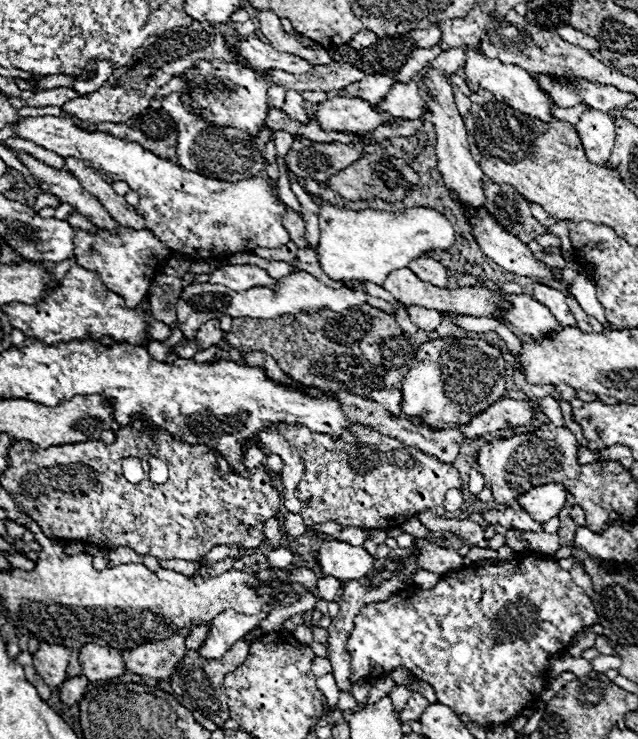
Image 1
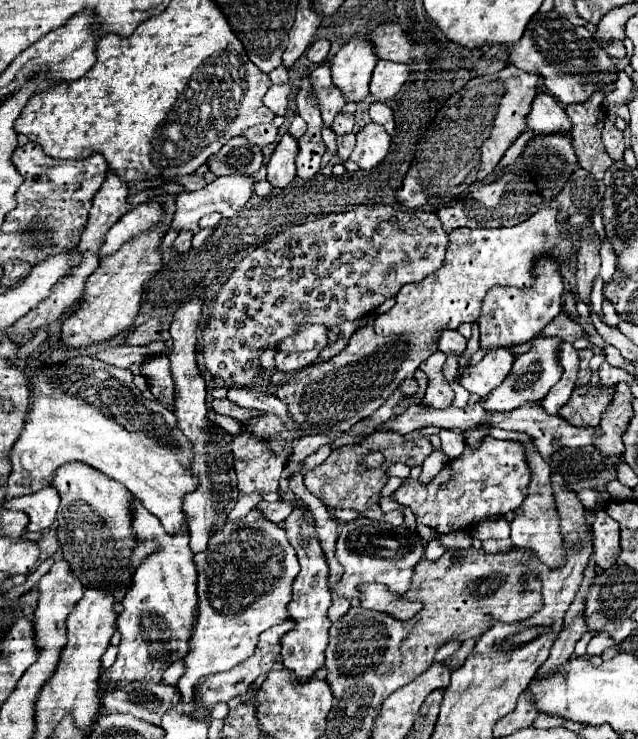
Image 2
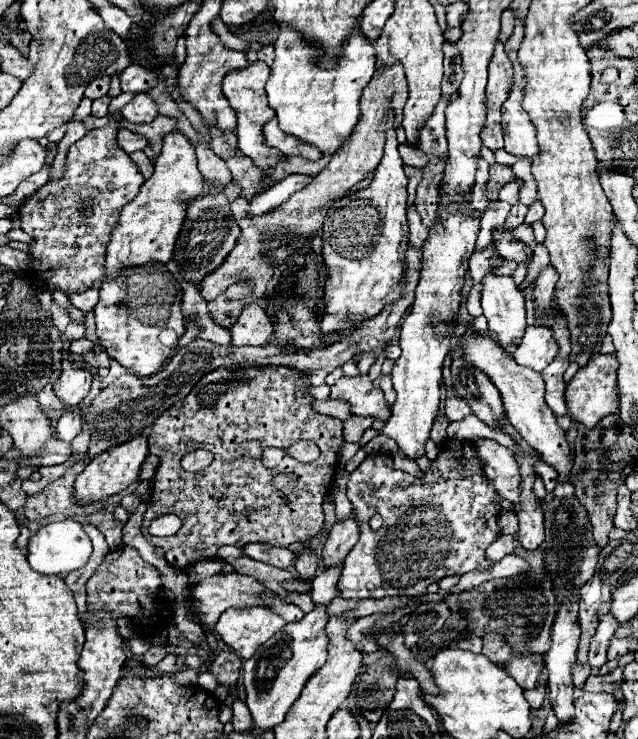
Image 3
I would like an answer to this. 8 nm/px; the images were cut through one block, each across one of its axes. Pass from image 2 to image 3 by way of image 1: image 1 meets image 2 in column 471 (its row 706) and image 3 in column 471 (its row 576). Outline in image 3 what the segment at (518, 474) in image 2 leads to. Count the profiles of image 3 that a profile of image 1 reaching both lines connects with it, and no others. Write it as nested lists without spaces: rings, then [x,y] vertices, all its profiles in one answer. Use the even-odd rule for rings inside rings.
[[[446,440],[440,448],[438,458],[430,462],[430,468],[422,472],[422,476],[412,476],[408,472],[396,470],[392,466],[392,454],[372,452],[350,474],[346,492],[354,506],[360,538],[342,566],[342,574],[338,580],[338,590],[342,598],[412,598],[424,594],[430,584],[442,580],[444,576],[462,576],[472,570],[488,570],[494,564],[486,558],[486,548],[502,534],[502,528],[498,526],[498,502],[502,496],[488,482],[482,470],[482,462],[476,456],[474,442]],[[376,514],[382,518],[382,526],[378,530],[372,530],[370,518]]]

